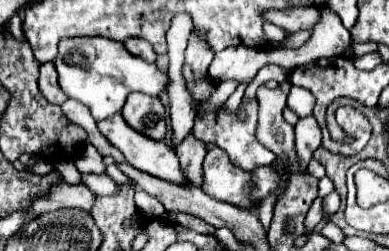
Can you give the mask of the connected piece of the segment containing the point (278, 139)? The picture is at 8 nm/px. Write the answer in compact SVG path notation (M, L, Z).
M282 82L278 88L270 90L260 86L256 92L256 100L260 104L256 138L262 146L272 150L278 158L292 164L292 170L298 170L298 158L294 150L294 128L284 122L282 110L286 108L290 82Z

